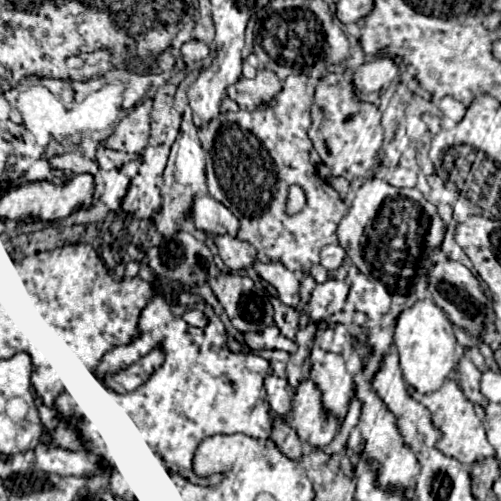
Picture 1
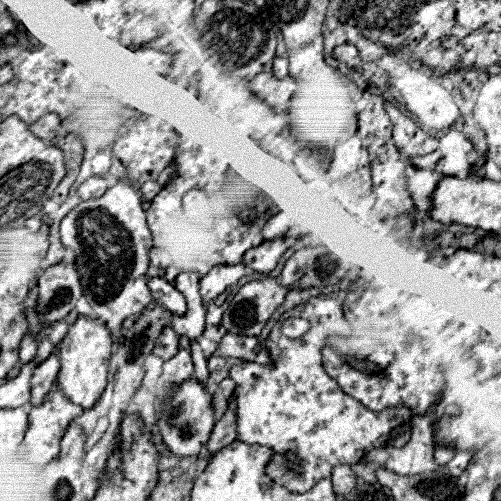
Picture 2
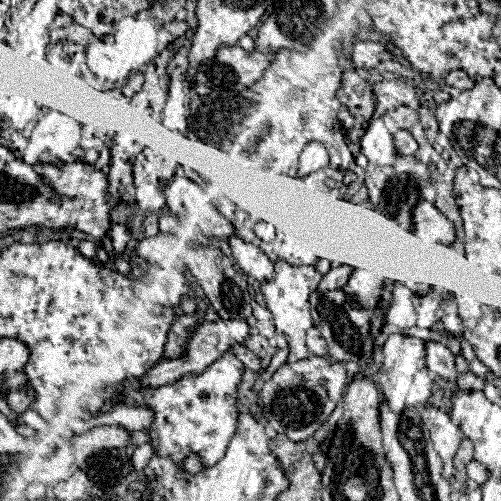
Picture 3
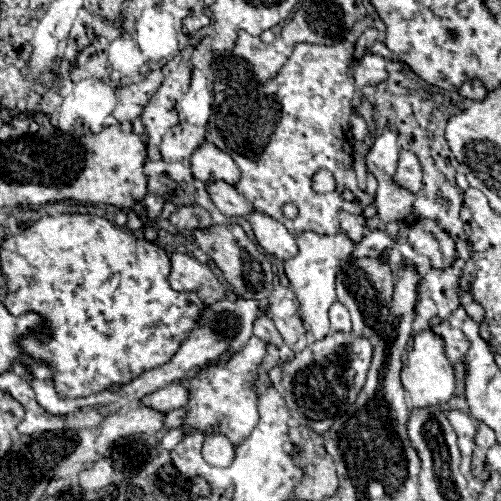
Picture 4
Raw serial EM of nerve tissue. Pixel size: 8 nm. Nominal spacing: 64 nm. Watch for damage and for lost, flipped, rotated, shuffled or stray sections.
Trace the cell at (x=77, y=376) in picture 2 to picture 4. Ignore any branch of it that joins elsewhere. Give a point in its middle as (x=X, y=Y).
(x=429, y=377)

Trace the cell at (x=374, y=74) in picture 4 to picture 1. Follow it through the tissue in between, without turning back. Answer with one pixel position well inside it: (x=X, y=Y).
(x=371, y=77)

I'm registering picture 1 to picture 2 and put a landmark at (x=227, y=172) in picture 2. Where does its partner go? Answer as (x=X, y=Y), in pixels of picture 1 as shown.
(x=270, y=163)

